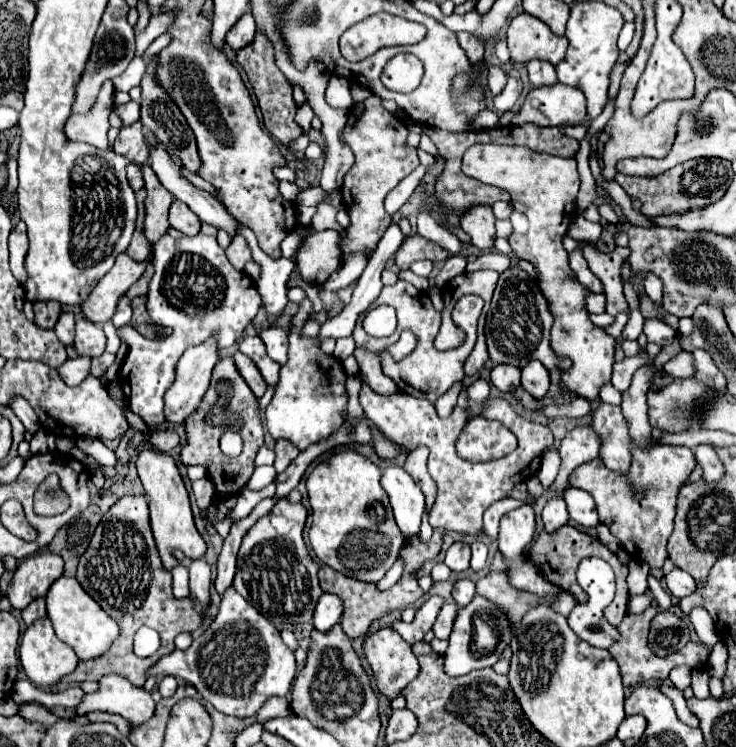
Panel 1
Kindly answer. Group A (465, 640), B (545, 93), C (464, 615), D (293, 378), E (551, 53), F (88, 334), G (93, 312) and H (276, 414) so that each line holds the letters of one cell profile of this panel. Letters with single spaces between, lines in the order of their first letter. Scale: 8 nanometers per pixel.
A C
B
D H
E
F
G

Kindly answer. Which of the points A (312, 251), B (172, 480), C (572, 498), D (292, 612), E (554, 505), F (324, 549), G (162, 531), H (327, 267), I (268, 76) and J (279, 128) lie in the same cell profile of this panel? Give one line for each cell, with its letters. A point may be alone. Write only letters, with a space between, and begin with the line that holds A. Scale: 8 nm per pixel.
A H
B G
C
D
E
F
I J

